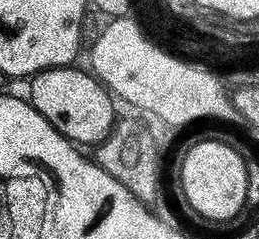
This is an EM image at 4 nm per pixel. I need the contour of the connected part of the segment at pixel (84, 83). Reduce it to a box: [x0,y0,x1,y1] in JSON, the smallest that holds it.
[28,68,116,147]

